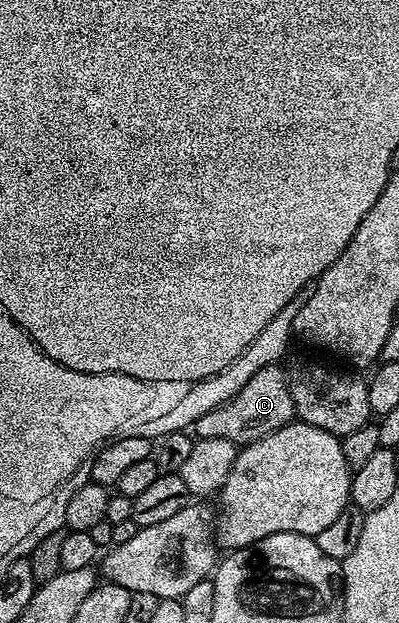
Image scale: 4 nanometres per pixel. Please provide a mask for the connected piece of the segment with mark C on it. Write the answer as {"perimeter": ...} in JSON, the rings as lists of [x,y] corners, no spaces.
{"perimeter":[[[276,363],[259,369],[259,373],[255,373],[255,377],[247,381],[247,385],[237,387],[234,395],[232,392],[226,397],[223,405],[199,418],[195,426],[196,438],[223,437],[223,441],[244,445],[267,437],[294,422],[297,410],[295,401],[291,401],[289,376],[286,368],[283,368],[281,363]]]}

